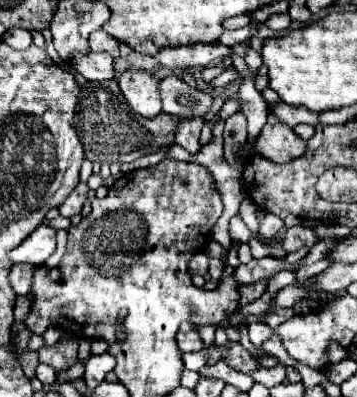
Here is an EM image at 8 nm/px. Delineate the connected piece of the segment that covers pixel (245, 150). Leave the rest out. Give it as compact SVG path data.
M269 114L267 124L261 128L259 136L253 142L241 144L237 156L241 160L251 156L261 156L275 164L287 164L293 162L303 152L305 152L305 142L287 124Z

